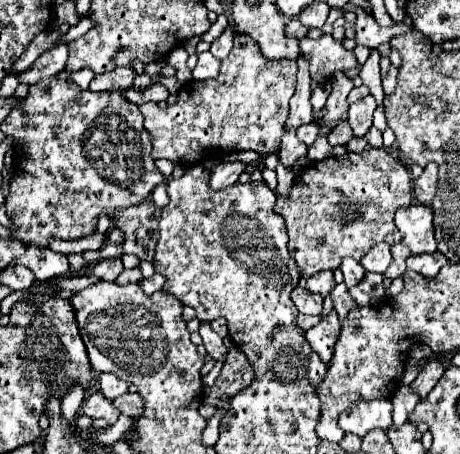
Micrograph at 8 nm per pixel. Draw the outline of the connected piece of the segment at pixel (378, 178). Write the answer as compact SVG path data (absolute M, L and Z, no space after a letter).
M364 148L362 154L346 152L342 156L330 156L322 162L310 164L294 180L288 196L276 198L276 212L284 218L286 230L290 236L288 250L298 264L298 270L304 278L320 270L336 270L342 258L350 256L362 260L362 256L378 242L394 244L402 240L402 232L394 226L394 214L398 208L408 208L412 204L412 186L408 170L404 164L394 160L386 150Z

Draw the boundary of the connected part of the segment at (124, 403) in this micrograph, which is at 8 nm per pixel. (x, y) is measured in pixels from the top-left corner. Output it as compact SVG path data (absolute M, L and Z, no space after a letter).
M124 394L124 396L120 396L120 398L116 398L114 400L114 406L122 412L122 414L126 414L128 418L138 418L138 416L142 416L142 408L144 408L144 400L142 400L142 396L140 394Z

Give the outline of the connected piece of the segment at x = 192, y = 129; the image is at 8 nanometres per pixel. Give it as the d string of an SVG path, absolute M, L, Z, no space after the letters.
M244 34L234 36L234 48L228 58L222 60L220 74L214 80L186 82L172 106L160 108L156 102L146 102L140 106L144 114L144 128L152 140L152 156L166 158L172 164L194 166L202 164L202 158L214 158L240 150L256 150L260 154L270 154L280 146L284 124L288 118L288 102L296 90L296 72L298 66L294 60L266 60L258 44Z

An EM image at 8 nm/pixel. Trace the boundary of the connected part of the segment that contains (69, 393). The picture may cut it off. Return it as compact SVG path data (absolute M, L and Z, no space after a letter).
M72 384L66 390L66 396L62 396L62 416L66 420L72 420L76 412L80 410L80 404L84 400L84 386L82 384Z

